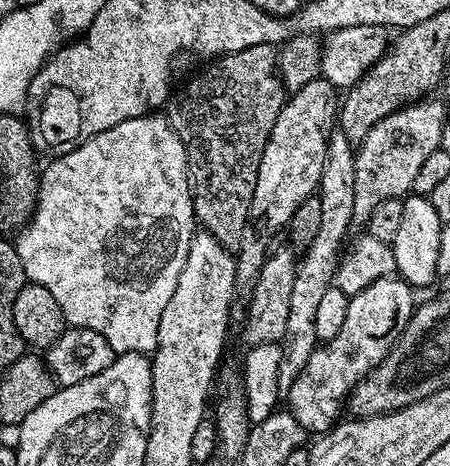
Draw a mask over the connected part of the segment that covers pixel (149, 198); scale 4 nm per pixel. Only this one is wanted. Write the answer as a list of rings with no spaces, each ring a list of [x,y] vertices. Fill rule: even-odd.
[[[147,115],[128,119],[116,127],[97,133],[81,145],[75,145],[69,151],[55,157],[58,158],[47,169],[41,170],[37,209],[32,220],[21,230],[16,241],[20,263],[24,267],[26,276],[33,284],[44,287],[52,295],[52,299],[60,303],[60,311],[66,316],[67,326],[76,329],[91,329],[104,335],[104,339],[108,339],[108,343],[118,355],[124,353],[153,354],[160,344],[158,332],[164,315],[164,307],[168,307],[168,299],[172,299],[172,291],[176,291],[176,283],[180,283],[180,271],[184,271],[184,263],[190,254],[190,243],[196,236],[191,173],[187,165],[185,143],[179,139],[165,116]]]

